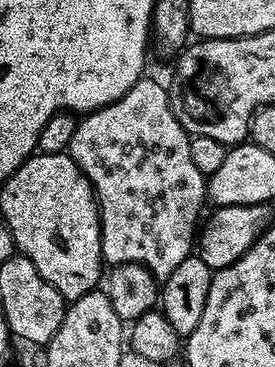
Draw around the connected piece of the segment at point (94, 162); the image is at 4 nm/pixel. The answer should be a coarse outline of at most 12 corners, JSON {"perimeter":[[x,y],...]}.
{"perimeter":[[169,91],[78,120],[101,252],[163,280],[195,251],[207,177]]}

